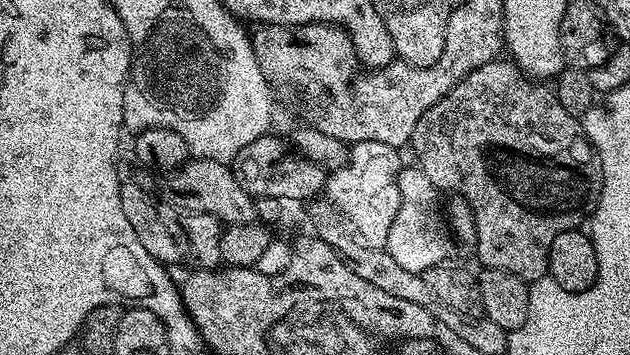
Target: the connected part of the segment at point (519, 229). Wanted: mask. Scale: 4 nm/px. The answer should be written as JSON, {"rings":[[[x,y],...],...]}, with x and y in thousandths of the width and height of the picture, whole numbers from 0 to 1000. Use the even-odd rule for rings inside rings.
{"rings":[[[787,163],[770,175],[770,186],[757,186],[751,208],[744,208],[694,299],[681,299],[675,321],[668,321],[668,344],[662,344],[662,366],[656,366],[651,425],[659,425],[662,470],[687,513],[687,524],[697,532],[698,544],[722,541],[724,555],[741,566],[741,577],[751,592],[754,606],[754,685],[751,707],[760,718],[760,744],[768,755],[787,755],[789,761],[806,763],[817,772],[821,783],[841,794],[846,789],[860,789],[870,775],[868,730],[871,727],[871,693],[878,693],[878,670],[892,654],[905,654],[917,645],[919,631],[927,628],[929,614],[937,611],[944,592],[944,575],[951,566],[951,549],[957,532],[957,470],[951,454],[951,434],[944,425],[941,408],[932,397],[932,380],[925,372],[924,346],[908,321],[890,299],[883,276],[879,256],[873,245],[860,248],[860,234],[832,214],[817,177],[805,163]]]}

